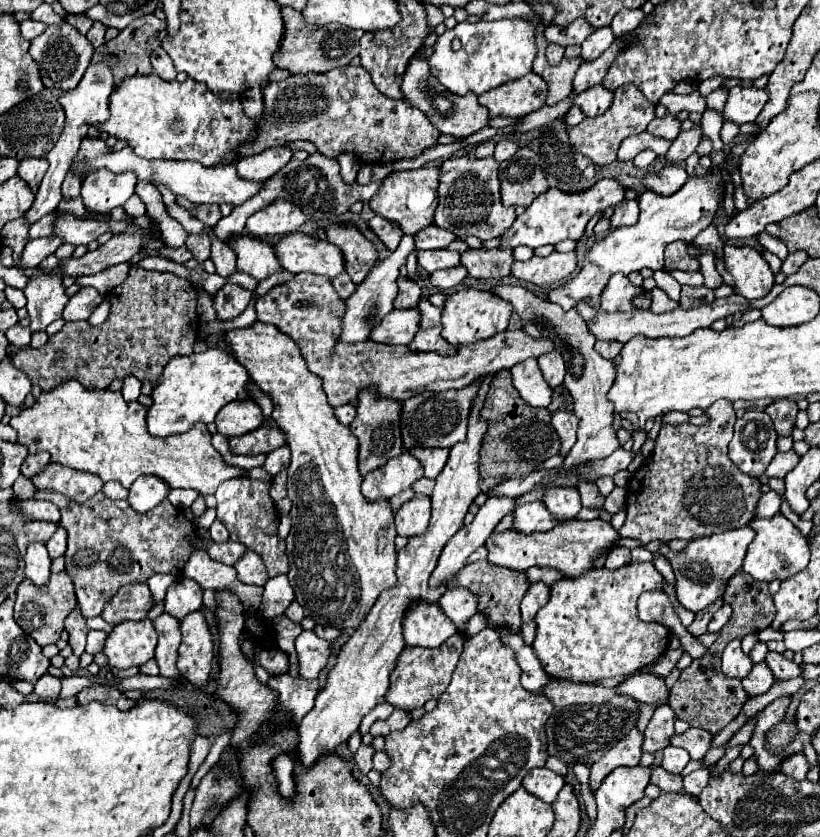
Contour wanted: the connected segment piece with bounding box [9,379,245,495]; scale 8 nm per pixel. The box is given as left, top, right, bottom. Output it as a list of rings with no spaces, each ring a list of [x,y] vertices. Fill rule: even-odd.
[[[67,379],[49,391],[41,391],[39,399],[31,407],[21,409],[19,415],[11,417],[9,425],[19,433],[17,443],[27,445],[29,453],[47,451],[51,453],[51,463],[93,473],[103,481],[119,481],[127,489],[139,475],[155,475],[167,481],[171,487],[187,487],[197,489],[201,495],[213,495],[223,481],[245,475],[243,469],[227,465],[213,449],[211,433],[207,431],[205,423],[195,423],[187,433],[181,435],[155,437],[147,431],[147,411],[149,407],[141,405],[139,401],[125,401],[121,391],[87,389],[77,379]]]

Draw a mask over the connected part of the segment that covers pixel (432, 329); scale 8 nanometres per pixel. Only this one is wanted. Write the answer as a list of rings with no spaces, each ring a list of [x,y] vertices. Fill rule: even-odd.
[[[421,299],[419,303],[421,311],[421,327],[415,335],[415,339],[409,343],[411,351],[437,351],[441,355],[453,355],[457,347],[447,343],[441,337],[441,307],[435,307],[429,299]]]

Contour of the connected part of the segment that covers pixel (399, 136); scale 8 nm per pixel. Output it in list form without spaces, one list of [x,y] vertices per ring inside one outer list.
[[[337,67],[327,73],[313,73],[313,75],[291,75],[289,79],[281,83],[269,83],[269,87],[263,89],[263,99],[265,99],[265,117],[259,123],[257,121],[257,143],[253,147],[245,147],[241,151],[243,157],[251,153],[259,153],[261,149],[267,147],[277,147],[287,141],[311,141],[325,157],[337,159],[341,153],[351,153],[359,163],[363,165],[385,165],[385,163],[395,163],[399,159],[417,159],[423,151],[429,147],[437,145],[437,139],[441,133],[429,123],[425,113],[419,109],[411,107],[405,101],[389,99],[385,97],[371,81],[369,71],[365,67]]]

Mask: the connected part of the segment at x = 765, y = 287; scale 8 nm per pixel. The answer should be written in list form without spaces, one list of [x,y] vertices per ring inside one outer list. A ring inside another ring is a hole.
[[[725,245],[723,261],[727,273],[735,281],[737,293],[745,299],[761,299],[771,291],[775,275],[761,251],[753,247]]]

